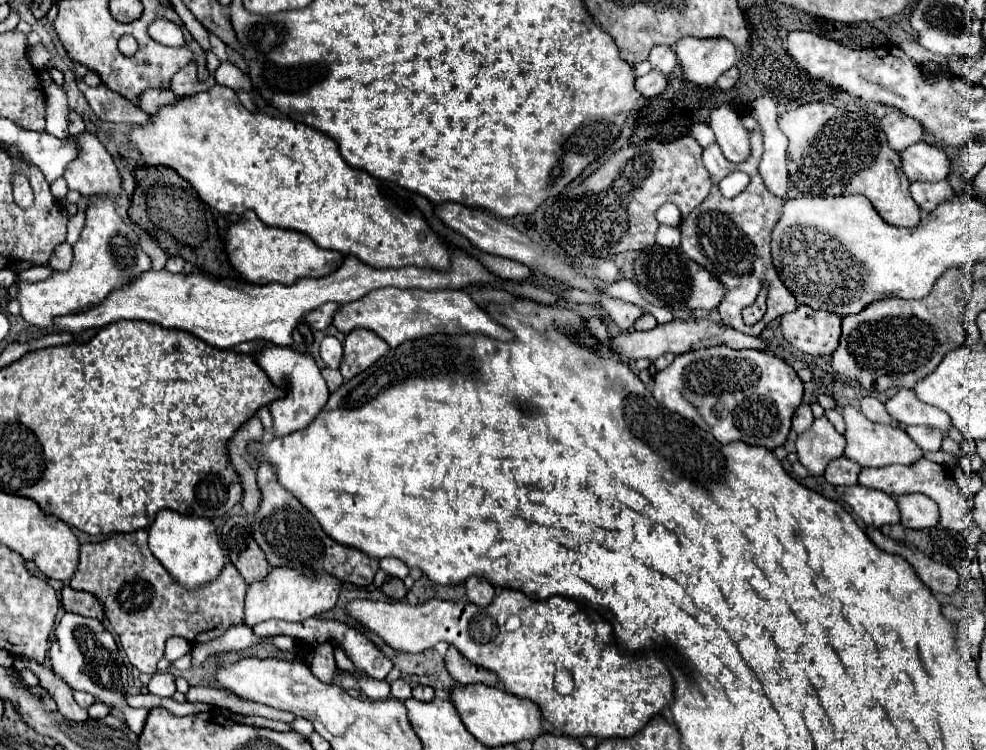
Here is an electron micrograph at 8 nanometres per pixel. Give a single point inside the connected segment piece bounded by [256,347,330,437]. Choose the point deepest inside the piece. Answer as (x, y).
(308, 393)

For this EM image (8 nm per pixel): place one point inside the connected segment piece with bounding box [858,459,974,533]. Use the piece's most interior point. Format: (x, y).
(926, 477)

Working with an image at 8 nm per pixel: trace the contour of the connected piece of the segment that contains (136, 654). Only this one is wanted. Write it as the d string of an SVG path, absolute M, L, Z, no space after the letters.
M146 529L118 533L100 543L80 545L80 565L70 587L88 591L104 603L106 619L120 637L128 661L140 671L154 675L168 637L178 635L188 643L208 643L226 629L244 623L244 579L234 565L226 565L220 577L204 589L180 589L148 549Z

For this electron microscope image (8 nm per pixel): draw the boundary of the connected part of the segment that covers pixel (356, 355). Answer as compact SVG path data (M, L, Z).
M356 329L346 335L344 339L344 359L340 363L340 373L348 381L354 375L368 369L372 363L378 361L390 347L384 339L376 337L376 333L368 329Z

